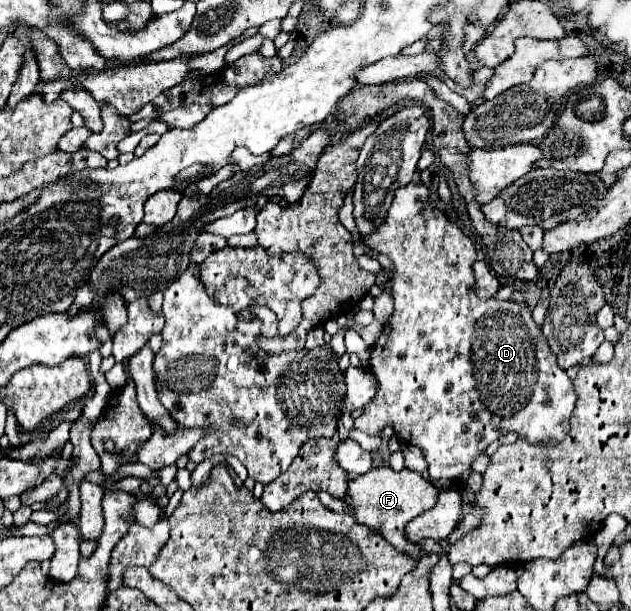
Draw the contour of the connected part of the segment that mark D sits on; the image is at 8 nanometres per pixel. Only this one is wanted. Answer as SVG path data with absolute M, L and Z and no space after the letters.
M409 183L403 185L401 189L397 189L395 197L389 209L389 215L385 219L385 223L379 227L377 233L367 235L367 237L359 237L359 243L377 249L383 255L389 255L391 263L393 263L393 277L391 277L391 295L395 301L395 309L393 315L387 321L387 330L384 330L375 343L375 349L371 351L371 367L369 371L375 375L377 379L377 395L375 399L365 407L363 415L355 419L355 429L367 433L367 435L377 435L387 423L393 425L395 435L399 439L403 439L405 443L417 445L423 449L423 455L429 463L429 477L433 483L443 483L443 481L455 481L463 475L463 471L467 471L473 463L475 457L479 457L481 453L485 453L485 449L489 447L489 443L497 441L501 435L505 433L517 433L521 439L527 439L527 443L531 445L553 445L555 441L561 441L567 431L569 431L569 417L571 411L575 407L575 391L573 391L573 383L567 377L567 373L557 365L557 357L549 351L549 345L541 333L541 327L533 323L531 319L531 311L525 305L517 305L511 301L481 301L475 295L475 277L473 277L473 269L471 265L475 263L475 245L473 241L461 233L461 229L451 223L441 209L433 209L429 199L427 199L427 187L423 183Z

